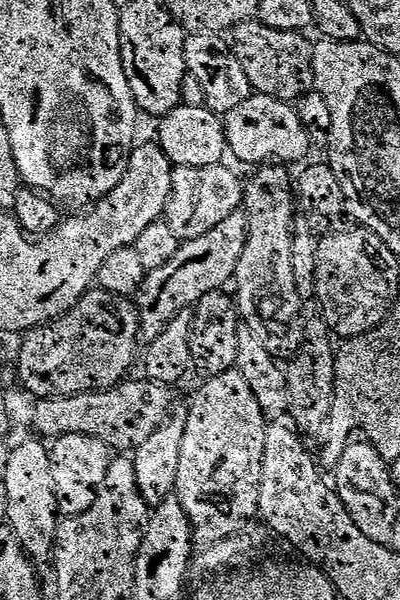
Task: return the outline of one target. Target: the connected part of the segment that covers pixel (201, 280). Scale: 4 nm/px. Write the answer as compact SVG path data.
M234 211L205 235L182 242L180 249L166 265L148 272L135 296L142 338L147 341L154 339L166 328L176 312L193 307L211 291L222 290L225 283L236 276L247 235L244 212Z

